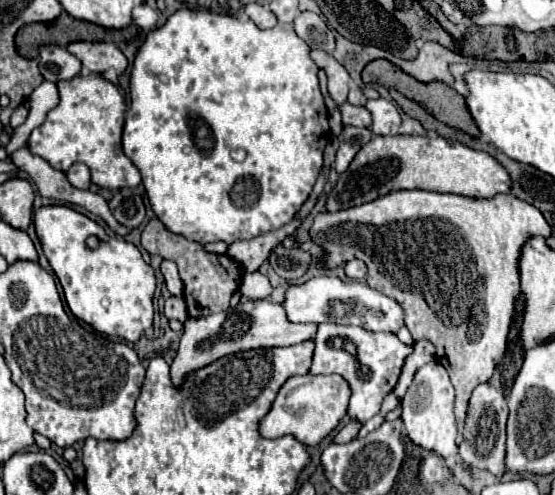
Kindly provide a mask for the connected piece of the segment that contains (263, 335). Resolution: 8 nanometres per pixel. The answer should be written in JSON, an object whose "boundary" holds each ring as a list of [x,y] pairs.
{"boundary":[[[266,299],[262,301],[246,301],[246,303],[240,303],[228,311],[222,311],[222,313],[214,313],[214,315],[208,315],[208,317],[200,317],[200,319],[188,319],[184,323],[184,335],[180,339],[180,347],[178,347],[178,353],[172,361],[172,367],[170,367],[170,379],[174,383],[174,387],[182,387],[184,379],[192,373],[192,371],[198,371],[200,367],[206,367],[208,363],[214,363],[216,359],[224,357],[224,355],[232,355],[232,353],[238,353],[238,351],[250,351],[250,349],[260,349],[260,347],[286,347],[286,345],[296,345],[296,343],[302,343],[306,339],[314,339],[316,335],[316,325],[314,323],[290,323],[286,319],[286,313],[284,313],[284,307],[280,303],[270,303]]]}

